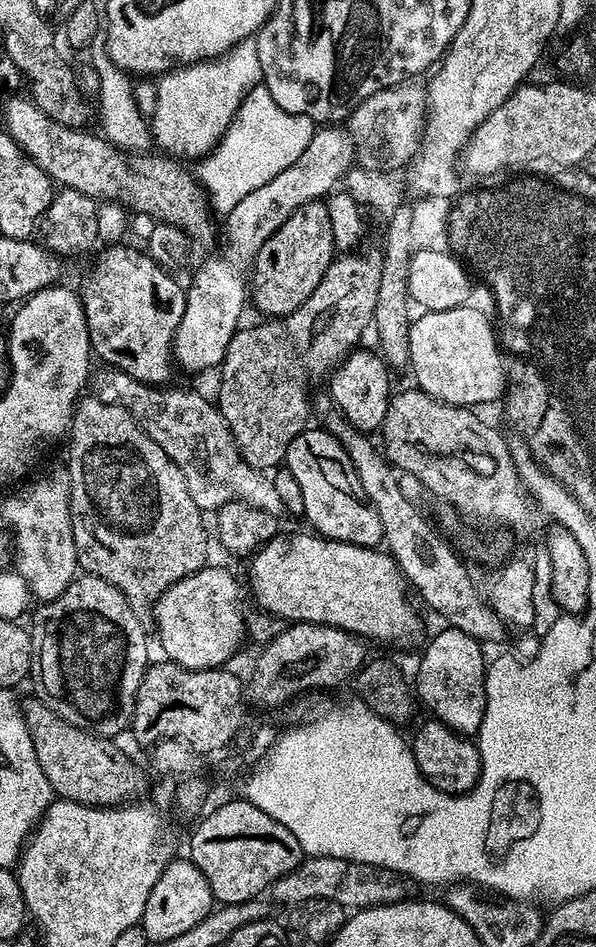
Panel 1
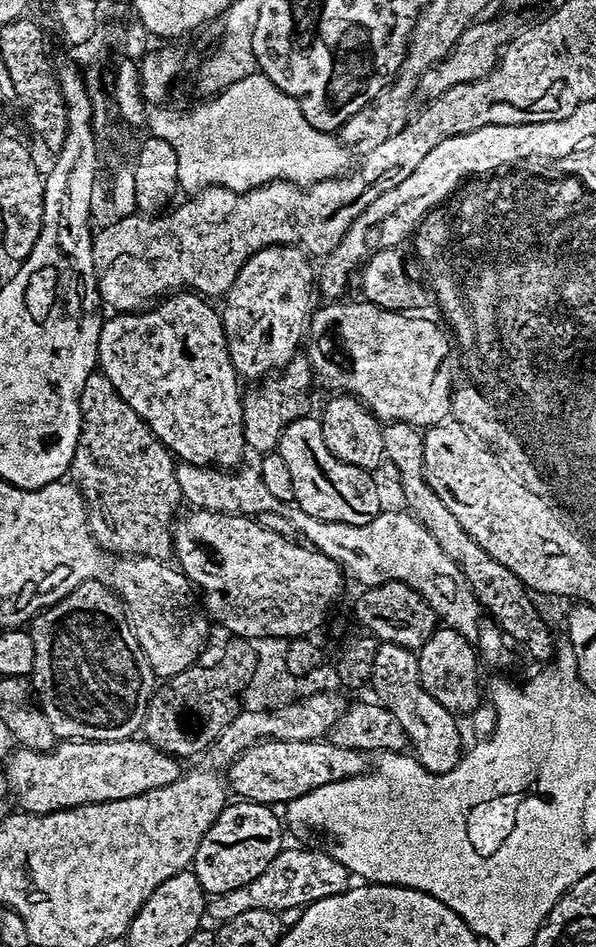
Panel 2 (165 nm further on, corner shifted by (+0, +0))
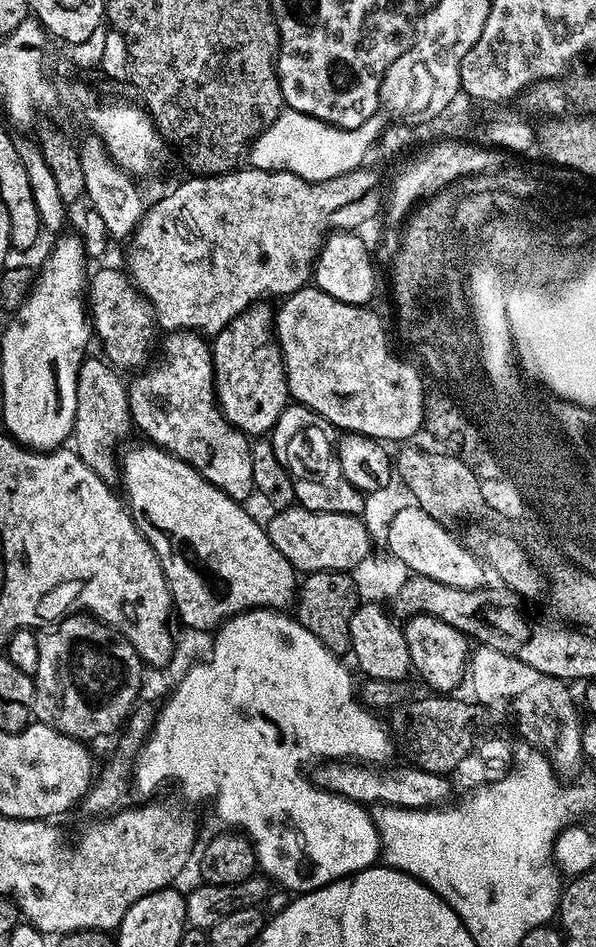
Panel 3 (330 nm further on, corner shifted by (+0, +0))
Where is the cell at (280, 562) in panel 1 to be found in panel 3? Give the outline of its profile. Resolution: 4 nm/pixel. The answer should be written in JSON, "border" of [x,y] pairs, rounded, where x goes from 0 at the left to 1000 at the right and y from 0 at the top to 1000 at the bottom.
{"border":[[[240,467],[230,473],[221,473],[215,478],[205,482],[205,507],[208,503],[208,520],[211,525],[211,535],[221,543],[221,550],[232,555],[235,563],[247,568],[252,577],[262,583],[268,590],[268,597],[275,603],[275,609],[282,611],[282,622],[289,628],[294,649],[302,649],[304,660],[310,664],[329,664],[339,667],[367,664],[378,655],[388,655],[401,646],[418,646],[423,642],[455,642],[458,644],[477,644],[492,637],[493,630],[500,624],[500,605],[490,599],[490,595],[482,591],[473,584],[463,580],[460,572],[453,572],[446,558],[419,547],[413,543],[404,529],[386,526],[372,517],[366,517],[326,492],[300,486],[292,479],[285,479],[277,473],[265,473],[253,467]]]}

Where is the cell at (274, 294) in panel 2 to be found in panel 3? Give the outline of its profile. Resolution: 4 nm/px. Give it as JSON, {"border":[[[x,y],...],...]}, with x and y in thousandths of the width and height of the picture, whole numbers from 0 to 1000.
{"border":[[[431,319],[411,326],[364,352],[352,363],[369,436],[418,463],[455,457],[487,426],[477,376],[463,359],[460,325],[450,321],[455,320]]]}

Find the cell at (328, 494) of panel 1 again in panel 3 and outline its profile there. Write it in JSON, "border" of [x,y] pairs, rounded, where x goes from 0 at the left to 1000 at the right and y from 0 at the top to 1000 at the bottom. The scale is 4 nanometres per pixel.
{"border":[[[490,424],[466,441],[453,464],[460,479],[466,479],[466,488],[480,492],[493,509],[493,522],[502,535],[529,541],[604,545],[611,540],[612,521],[581,509],[581,501],[574,501],[574,492],[564,483],[560,460],[555,458],[552,449],[534,436]]]}

